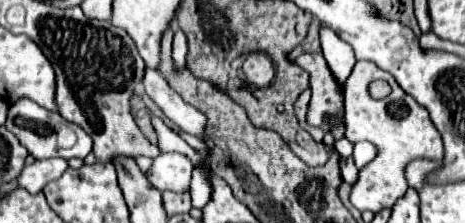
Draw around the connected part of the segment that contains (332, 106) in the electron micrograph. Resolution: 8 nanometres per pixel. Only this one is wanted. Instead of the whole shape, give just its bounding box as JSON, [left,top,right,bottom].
[295,54,343,126]

